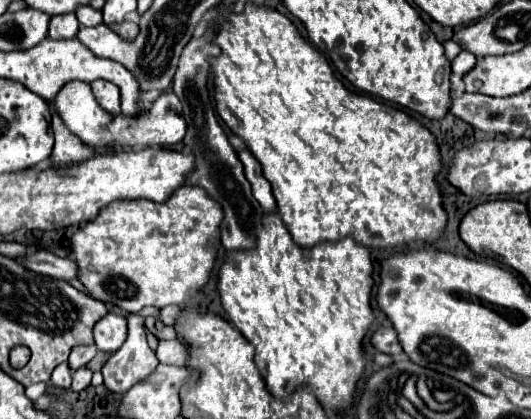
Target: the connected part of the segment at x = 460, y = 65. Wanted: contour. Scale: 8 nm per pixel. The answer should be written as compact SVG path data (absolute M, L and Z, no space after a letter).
M460 51L460 55L452 61L452 71L460 77L464 77L472 67L476 65L476 57L468 51Z

